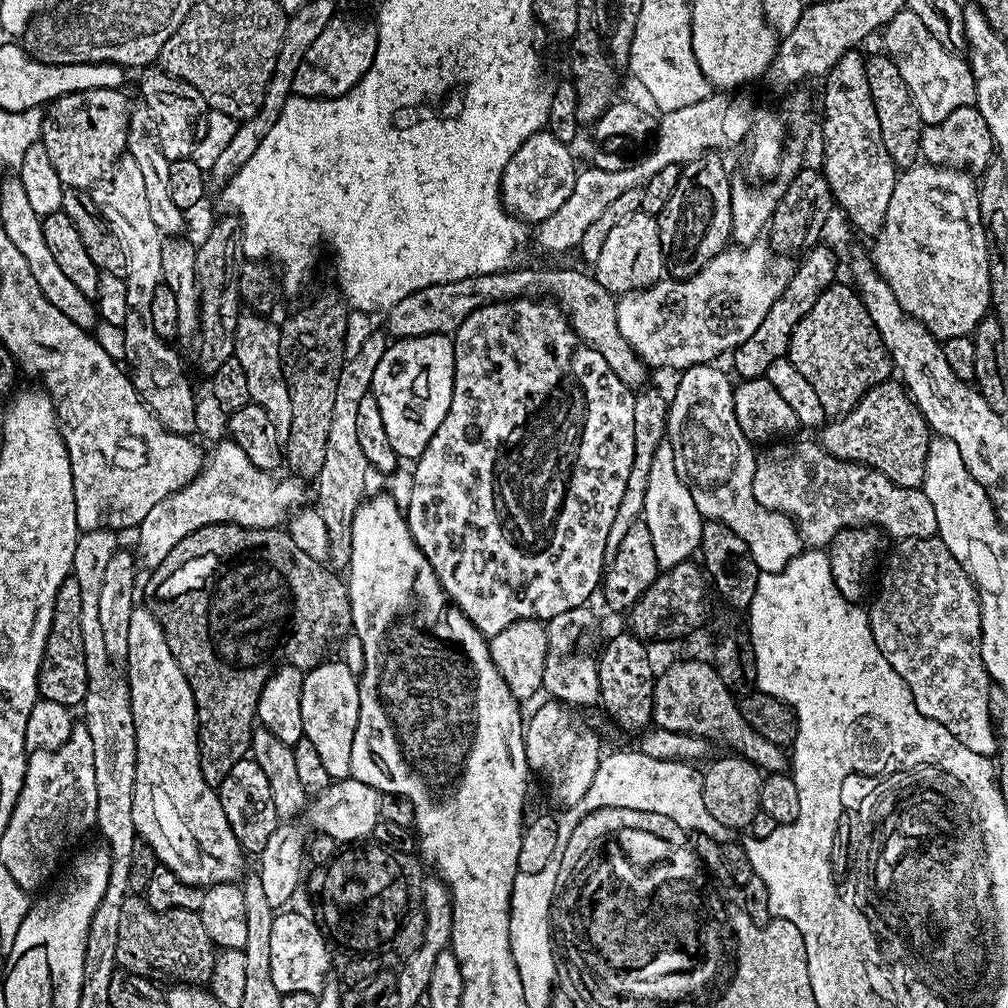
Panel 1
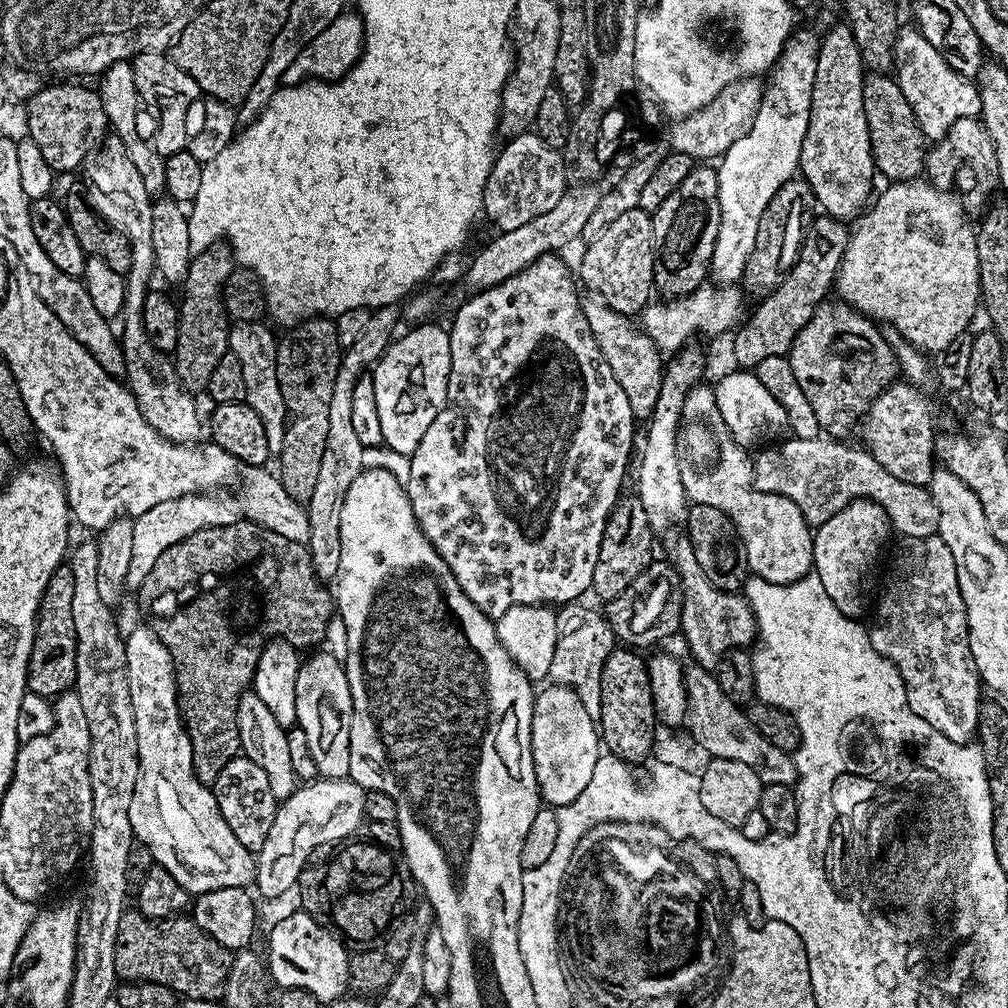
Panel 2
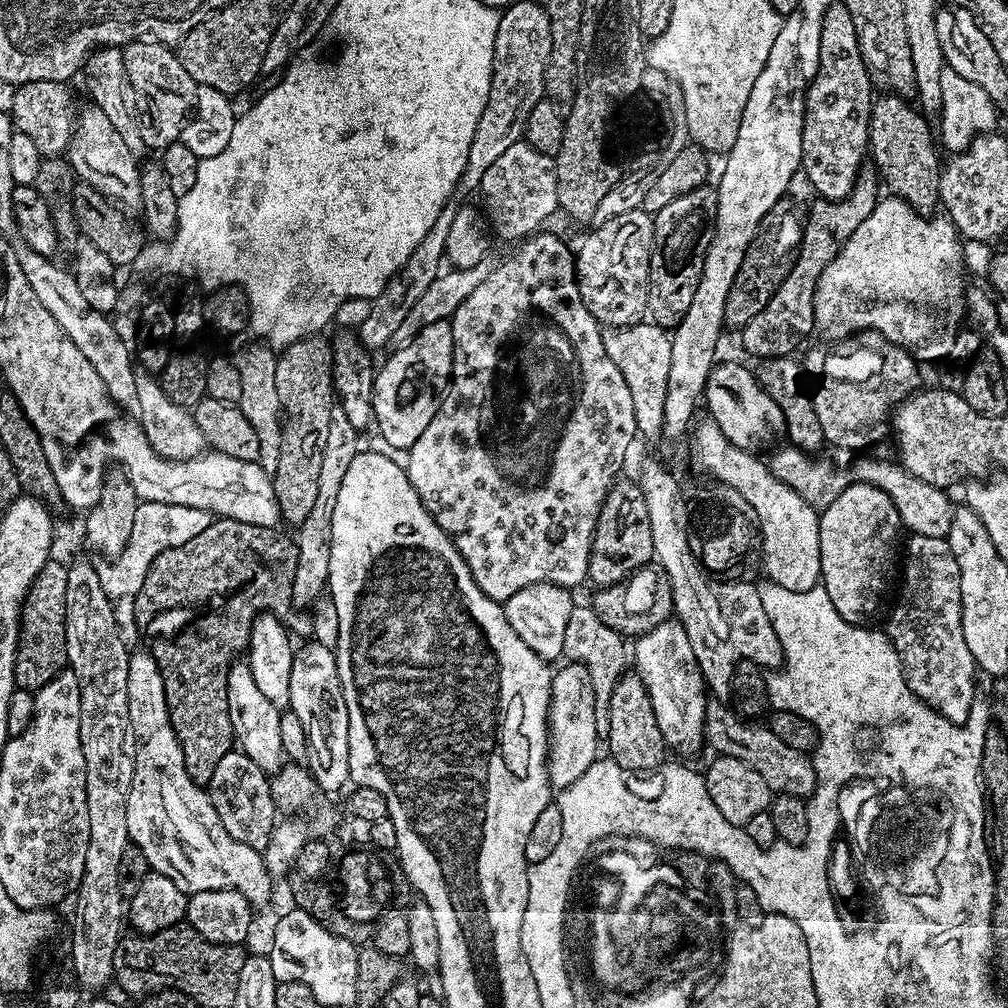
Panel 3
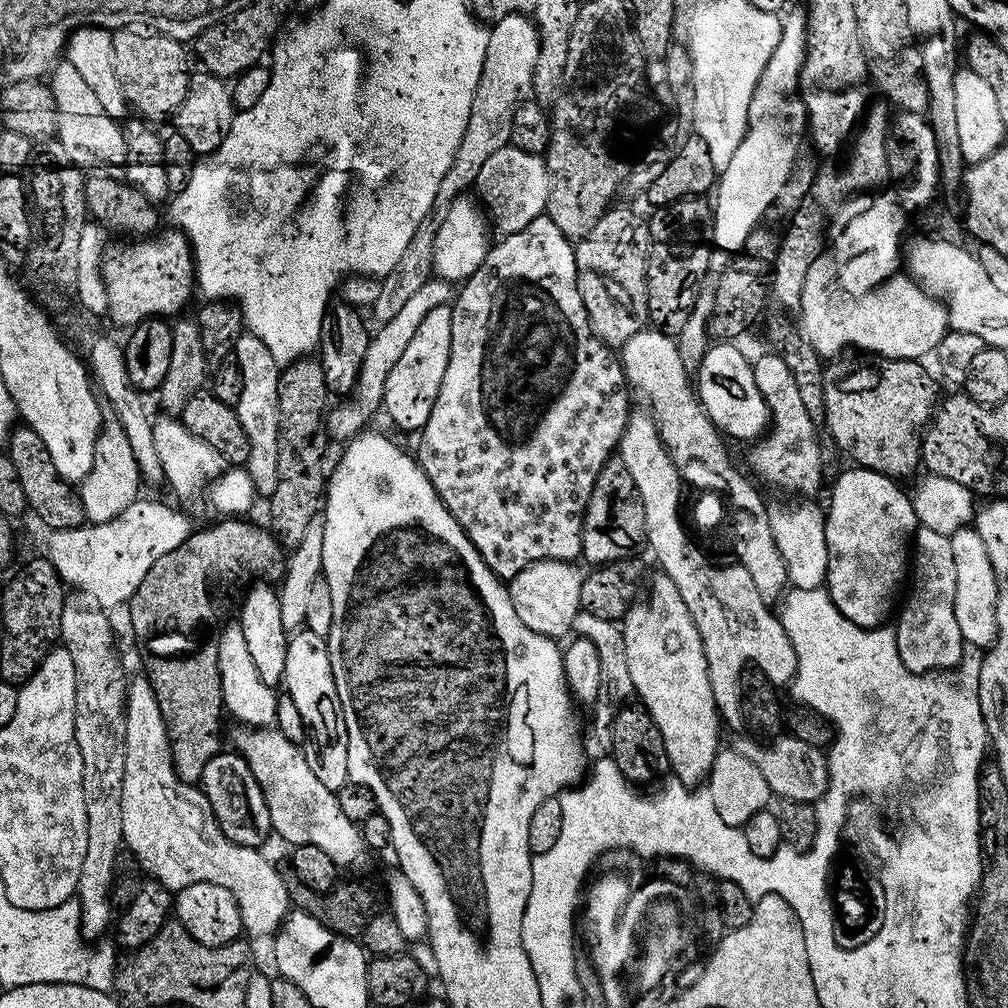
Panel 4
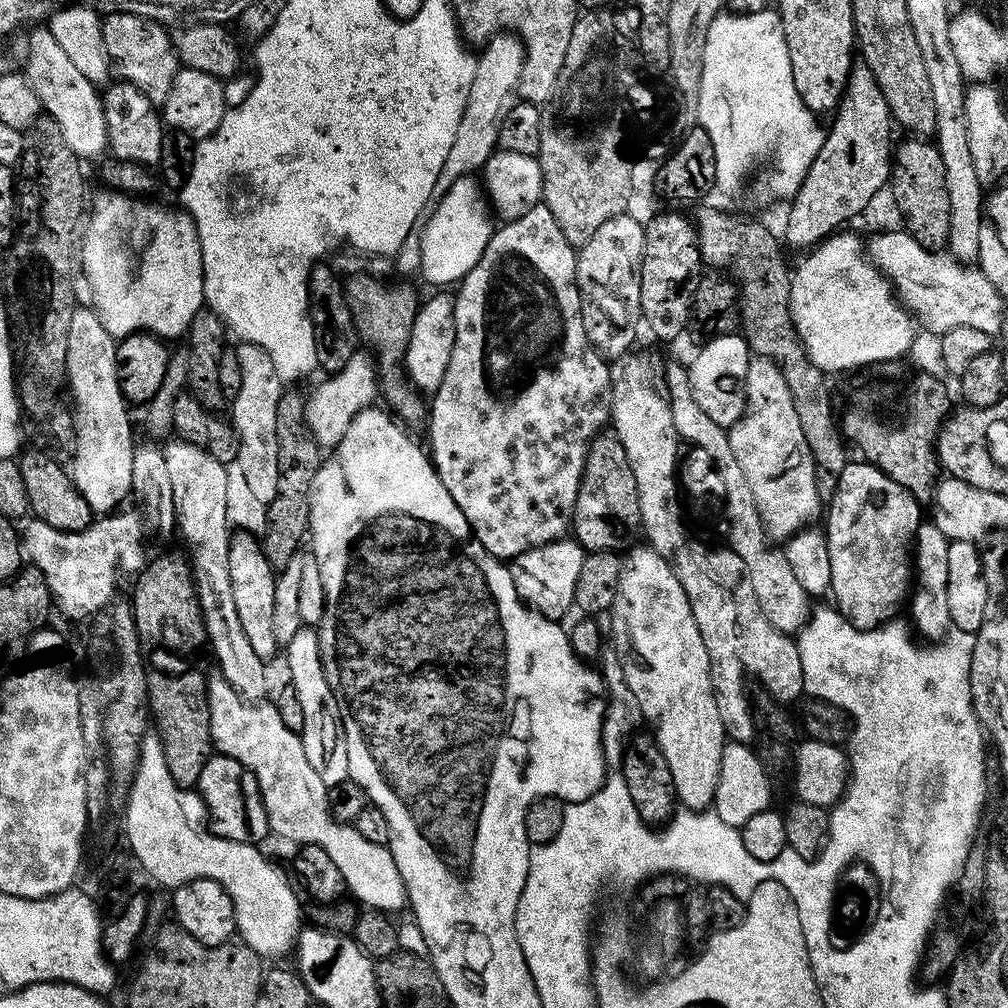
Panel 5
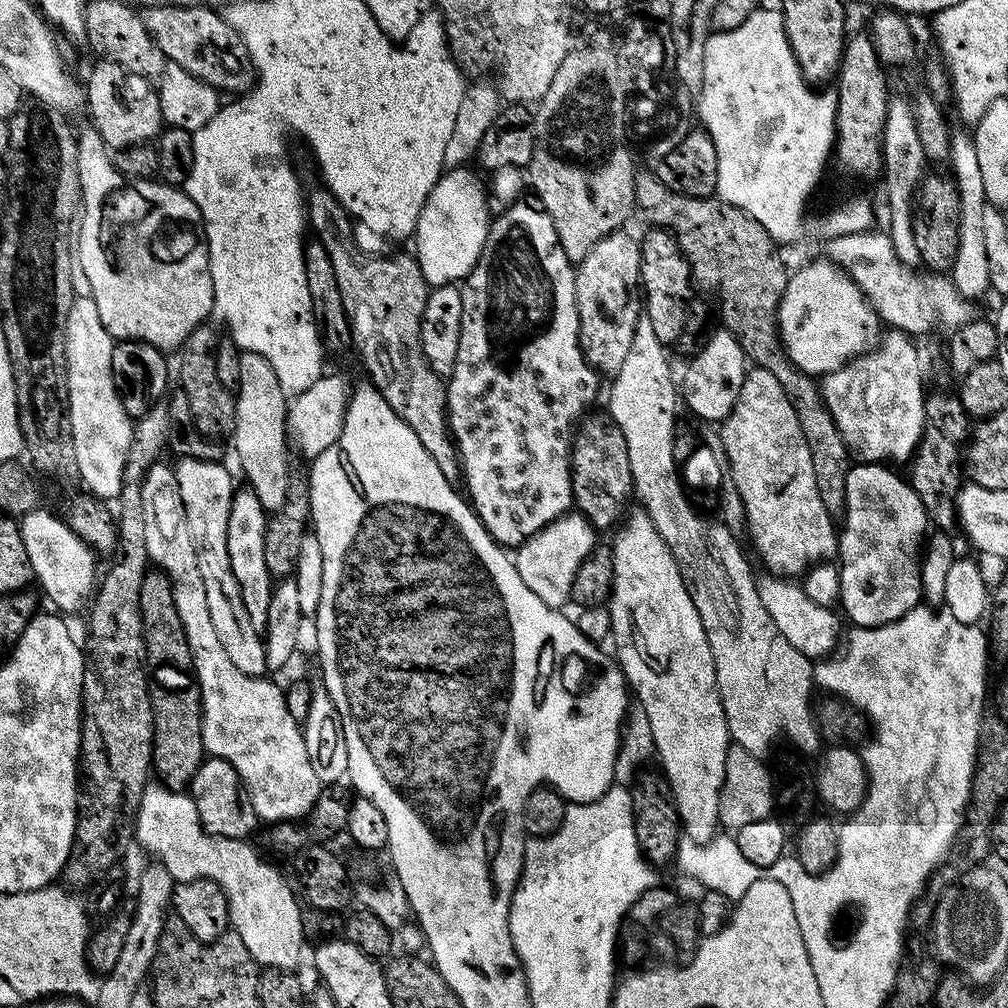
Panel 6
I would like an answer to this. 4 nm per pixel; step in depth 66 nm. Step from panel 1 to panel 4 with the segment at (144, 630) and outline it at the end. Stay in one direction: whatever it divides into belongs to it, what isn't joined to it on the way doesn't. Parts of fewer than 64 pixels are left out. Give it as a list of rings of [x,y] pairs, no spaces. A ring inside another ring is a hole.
[[[140,678],[127,685],[126,688],[126,715],[124,718],[124,757],[126,758],[126,770],[122,778],[122,830],[124,831],[124,844],[140,859],[142,867],[148,871],[147,875],[151,879],[157,880],[159,884],[164,885],[169,890],[179,890],[185,888],[187,884],[194,882],[214,882],[218,886],[226,886],[226,890],[230,890],[230,894],[234,894],[234,898],[240,907],[242,914],[242,922],[244,923],[244,932],[252,936],[266,935],[275,933],[280,925],[284,923],[285,916],[290,911],[290,901],[288,899],[288,891],[284,885],[284,876],[279,872],[270,861],[263,855],[263,851],[255,848],[247,848],[246,846],[238,846],[234,842],[230,842],[226,838],[226,834],[222,834],[222,830],[218,826],[218,822],[214,818],[214,814],[210,810],[210,802],[204,797],[203,791],[199,787],[182,782],[176,776],[176,771],[172,765],[172,747],[168,741],[168,727],[162,718],[162,710],[158,710],[158,698],[154,698],[154,690],[150,686],[150,682],[146,678]]]

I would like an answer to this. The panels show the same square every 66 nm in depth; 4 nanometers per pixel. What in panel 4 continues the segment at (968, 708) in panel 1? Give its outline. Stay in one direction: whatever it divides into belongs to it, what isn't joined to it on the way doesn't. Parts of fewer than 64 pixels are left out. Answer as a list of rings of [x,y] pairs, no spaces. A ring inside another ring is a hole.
[[[917,527],[914,537],[914,551],[910,556],[910,580],[912,589],[908,592],[908,601],[904,609],[895,617],[894,631],[896,645],[902,662],[911,672],[917,674],[936,674],[941,670],[952,670],[965,659],[966,645],[962,638],[962,630],[958,630],[958,618],[954,618],[954,586],[962,575],[961,569],[956,569],[956,548],[952,545],[952,536],[938,534],[938,530]]]

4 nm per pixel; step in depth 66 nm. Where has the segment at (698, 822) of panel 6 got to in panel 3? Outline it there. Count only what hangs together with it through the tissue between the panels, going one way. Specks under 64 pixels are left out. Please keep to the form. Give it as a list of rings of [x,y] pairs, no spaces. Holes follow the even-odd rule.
[[[669,618],[661,624],[656,624],[635,637],[636,656],[634,652],[634,671],[642,678],[646,690],[650,694],[650,702],[654,702],[654,718],[658,718],[658,730],[662,730],[662,738],[669,749],[672,748],[682,755],[688,756],[691,752],[696,752],[701,747],[705,747],[704,738],[704,715],[710,703],[706,695],[706,685],[700,667],[694,656],[694,646],[690,646],[690,638],[686,636],[686,630],[679,620]]]

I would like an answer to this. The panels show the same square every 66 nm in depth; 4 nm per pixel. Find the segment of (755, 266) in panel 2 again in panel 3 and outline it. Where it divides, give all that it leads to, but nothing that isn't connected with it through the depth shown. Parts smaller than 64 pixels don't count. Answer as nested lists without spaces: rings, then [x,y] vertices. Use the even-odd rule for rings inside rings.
[[[785,198],[774,202],[770,210],[762,218],[746,254],[742,258],[742,266],[738,266],[738,274],[734,278],[734,284],[730,286],[730,294],[726,294],[726,310],[724,311],[724,323],[730,329],[739,330],[750,322],[774,298],[774,290],[782,284],[782,278],[786,278],[788,265],[794,259],[794,253],[800,247],[800,234],[802,220],[796,217],[796,204],[791,198]]]

